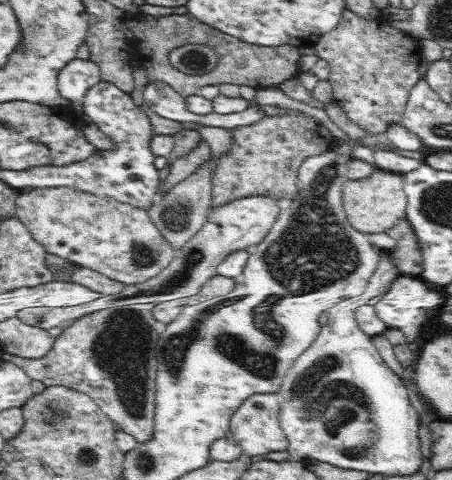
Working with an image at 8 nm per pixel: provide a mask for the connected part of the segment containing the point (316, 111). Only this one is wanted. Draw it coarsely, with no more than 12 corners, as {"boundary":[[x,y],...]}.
{"boundary":[[278,87],[256,88],[257,105],[304,112],[328,127],[337,141],[349,139],[324,109],[292,99]]}

